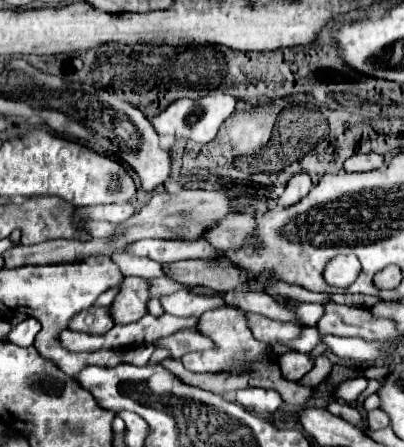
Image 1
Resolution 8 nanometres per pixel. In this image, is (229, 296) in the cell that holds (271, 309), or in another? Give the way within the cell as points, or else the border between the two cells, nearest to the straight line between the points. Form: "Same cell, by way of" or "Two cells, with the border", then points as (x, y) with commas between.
Same cell, by way of (264, 309)

